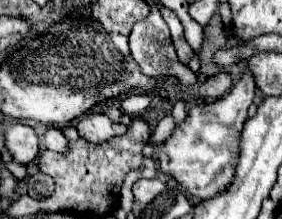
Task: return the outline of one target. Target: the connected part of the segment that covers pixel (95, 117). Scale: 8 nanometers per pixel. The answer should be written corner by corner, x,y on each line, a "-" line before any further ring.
87,114
79,120
77,124
77,130
81,134
81,138
85,138
87,142
105,142
113,136
119,136
119,134
125,134
127,132
127,126
125,124
115,124
109,120
109,116
105,114

